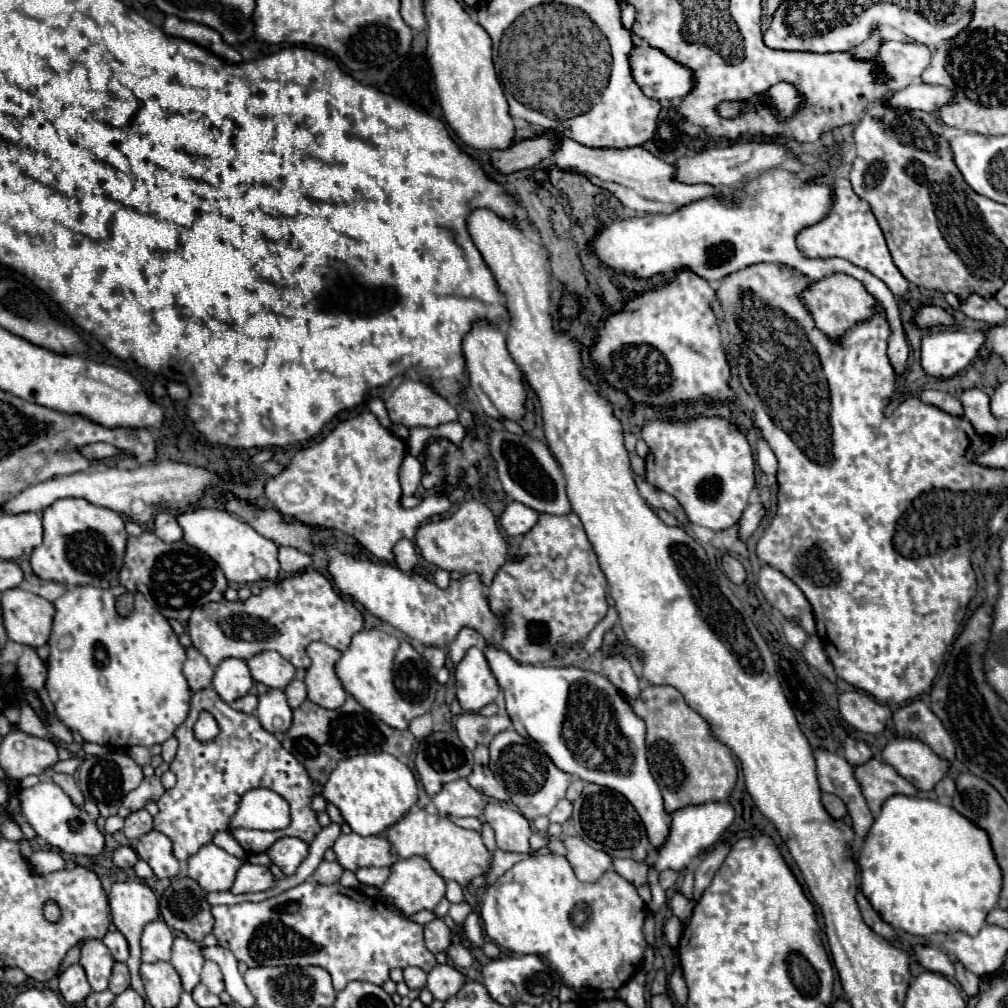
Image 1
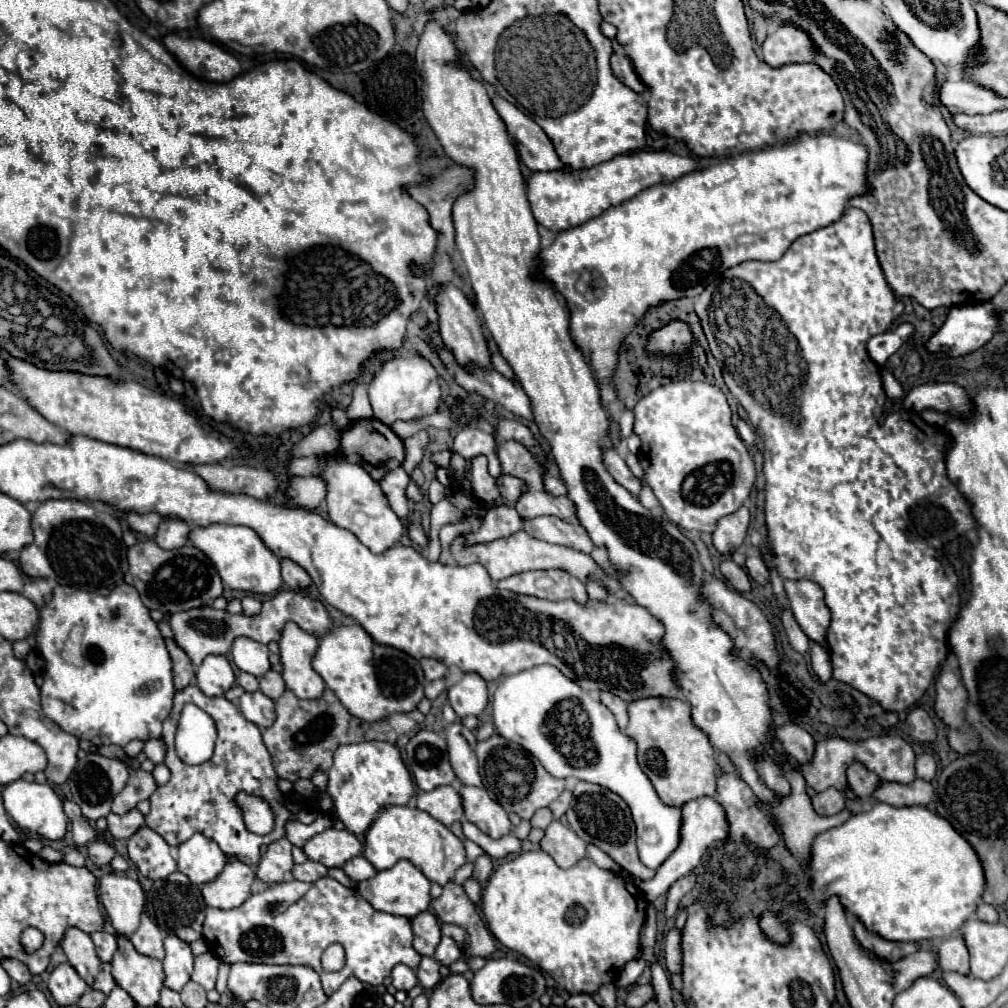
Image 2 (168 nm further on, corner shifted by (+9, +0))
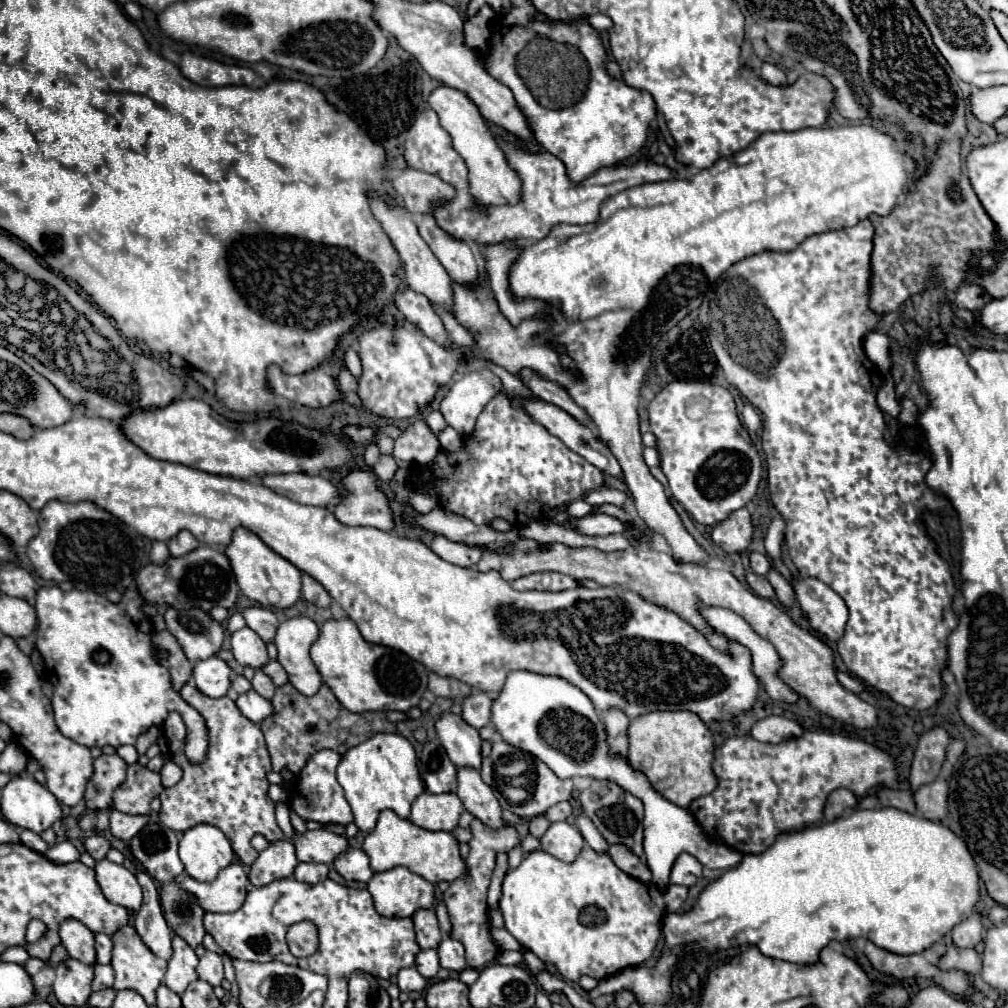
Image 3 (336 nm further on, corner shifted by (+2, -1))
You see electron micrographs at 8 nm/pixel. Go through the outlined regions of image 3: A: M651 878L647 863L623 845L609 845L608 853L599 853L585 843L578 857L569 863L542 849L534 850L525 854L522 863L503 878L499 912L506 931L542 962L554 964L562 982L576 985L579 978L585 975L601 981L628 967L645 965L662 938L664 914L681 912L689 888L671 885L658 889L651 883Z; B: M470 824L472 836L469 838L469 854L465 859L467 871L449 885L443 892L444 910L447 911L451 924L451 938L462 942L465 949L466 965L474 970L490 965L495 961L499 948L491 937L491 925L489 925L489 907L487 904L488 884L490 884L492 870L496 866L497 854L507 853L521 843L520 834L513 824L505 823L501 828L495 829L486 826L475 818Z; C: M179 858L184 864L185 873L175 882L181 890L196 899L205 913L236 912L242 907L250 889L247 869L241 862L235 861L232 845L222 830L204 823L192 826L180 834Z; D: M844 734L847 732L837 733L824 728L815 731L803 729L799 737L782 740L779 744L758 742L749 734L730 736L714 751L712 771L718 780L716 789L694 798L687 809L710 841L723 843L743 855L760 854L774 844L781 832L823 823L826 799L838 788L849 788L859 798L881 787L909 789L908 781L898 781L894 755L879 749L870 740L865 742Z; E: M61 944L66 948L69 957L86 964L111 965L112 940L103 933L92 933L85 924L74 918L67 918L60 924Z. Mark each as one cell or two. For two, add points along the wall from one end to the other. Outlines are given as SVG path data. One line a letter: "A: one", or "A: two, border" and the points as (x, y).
A: two, border (607, 853), (619, 869), (640, 881), (650, 883)
B: one
C: two, border (234, 860), (210, 881), (200, 881), (184, 874)
D: one
E: two, border (95, 933), (94, 951), (97, 962)

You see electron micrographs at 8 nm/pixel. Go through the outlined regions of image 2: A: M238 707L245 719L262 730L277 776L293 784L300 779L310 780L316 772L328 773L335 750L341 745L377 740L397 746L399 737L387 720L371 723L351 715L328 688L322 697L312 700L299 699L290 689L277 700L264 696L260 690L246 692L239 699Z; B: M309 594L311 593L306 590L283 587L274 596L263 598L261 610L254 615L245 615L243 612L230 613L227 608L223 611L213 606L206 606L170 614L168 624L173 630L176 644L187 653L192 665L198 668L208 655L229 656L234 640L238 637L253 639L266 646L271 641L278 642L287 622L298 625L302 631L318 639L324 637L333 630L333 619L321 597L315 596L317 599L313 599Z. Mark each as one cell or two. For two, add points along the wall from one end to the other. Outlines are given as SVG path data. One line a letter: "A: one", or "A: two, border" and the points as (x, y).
A: two, border (275, 700), (274, 721), (262, 730)
B: one

